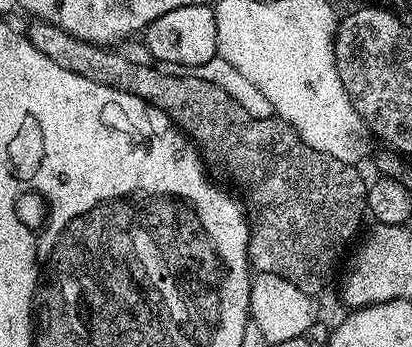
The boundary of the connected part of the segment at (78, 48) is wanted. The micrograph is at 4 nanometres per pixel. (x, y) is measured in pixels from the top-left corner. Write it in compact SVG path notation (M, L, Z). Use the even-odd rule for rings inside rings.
M34 19L28 28L32 45L40 49L40 53L49 55L51 59L72 73L80 73L80 77L88 77L88 81L96 81L96 85L108 85L112 89L120 89L124 93L132 93L156 109L163 111L172 120L175 127L198 148L207 160L210 159L218 167L223 167L240 186L246 190L245 202L250 202L252 212L250 224L250 240L246 252L250 258L250 266L255 272L274 273L277 277L291 282L304 293L318 297L330 283L334 275L334 266L338 263L338 254L342 246L353 237L362 223L362 214L367 214L366 193L367 180L362 180L359 168L353 163L345 163L328 153L320 153L305 143L282 119L273 117L260 120L233 100L228 93L209 81L200 81L199 77L172 77L157 66L135 65L121 58L116 50L109 47L97 47L95 43L80 41L80 37L72 37L68 33L55 30L50 39L52 28L42 19Z

